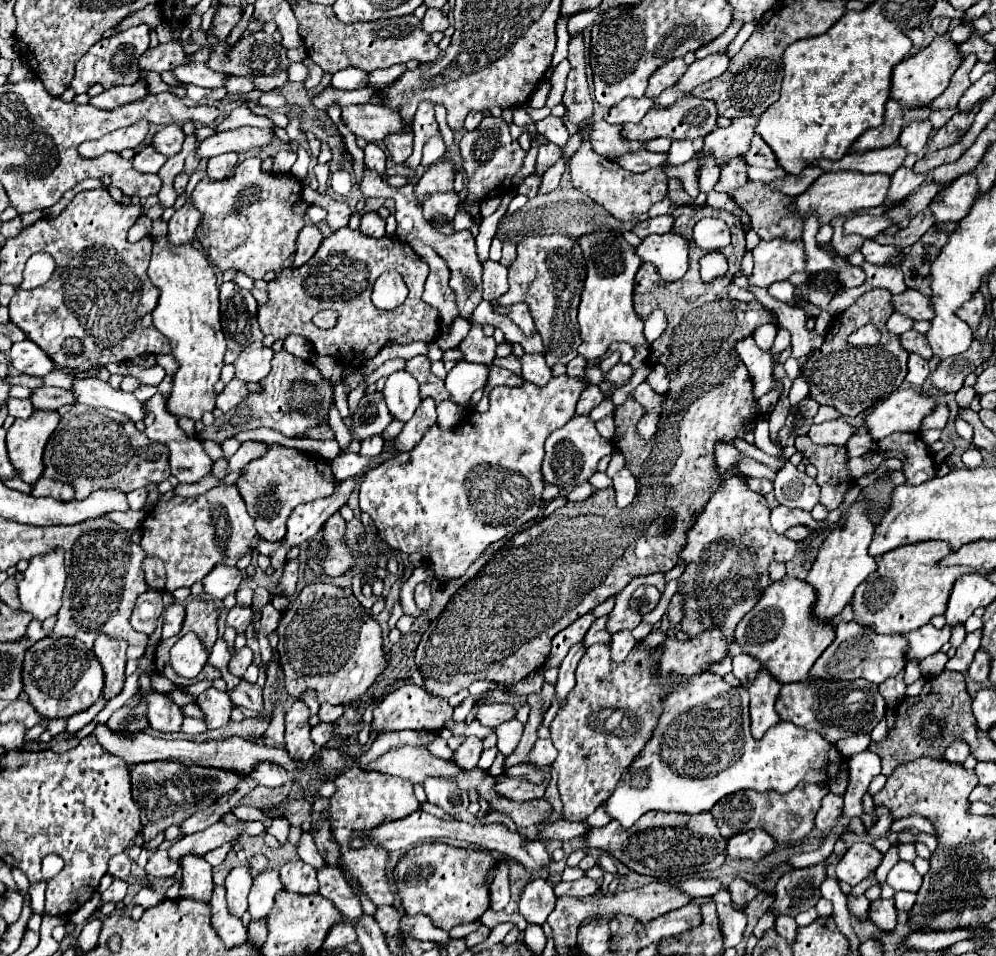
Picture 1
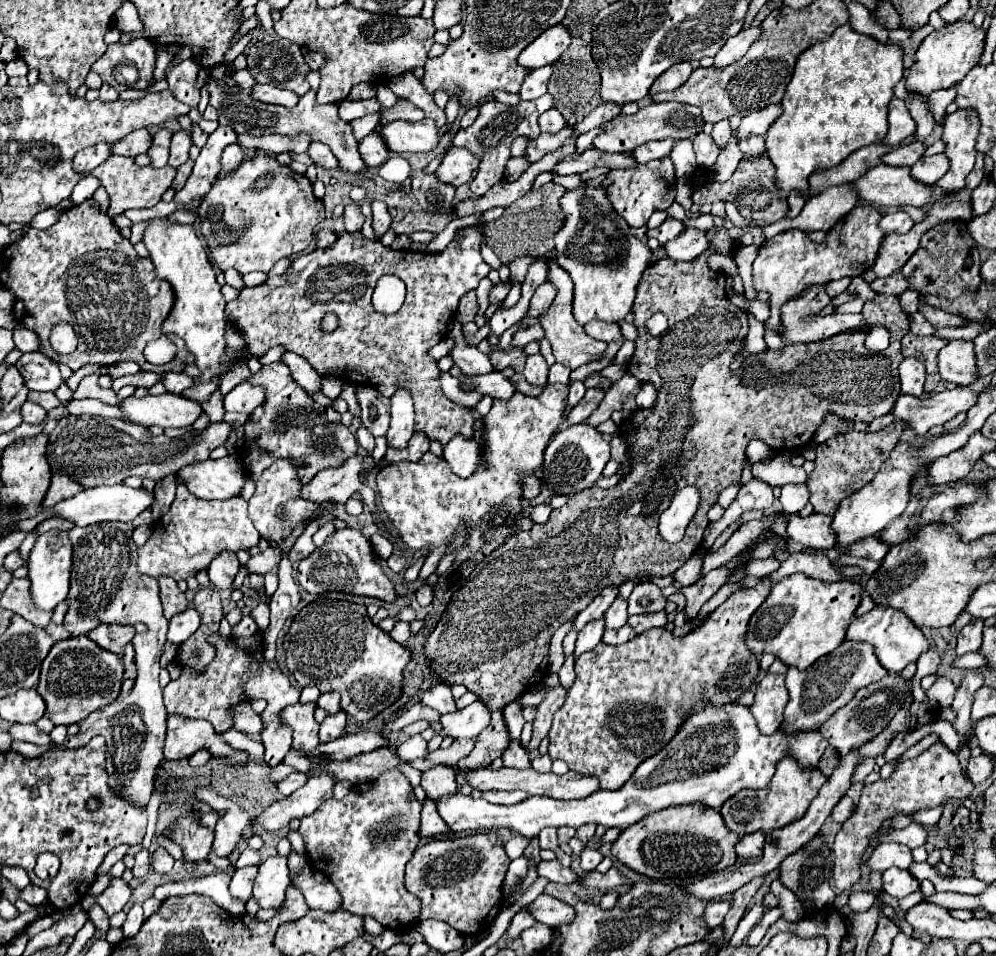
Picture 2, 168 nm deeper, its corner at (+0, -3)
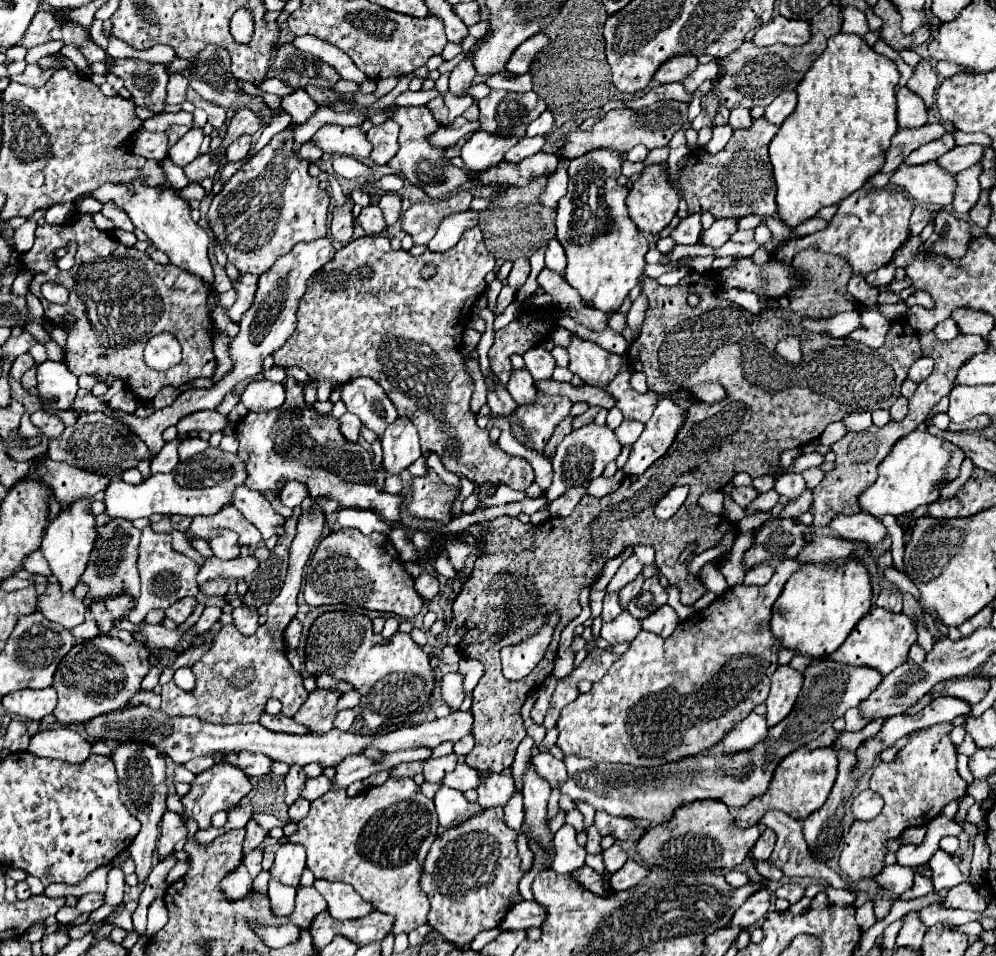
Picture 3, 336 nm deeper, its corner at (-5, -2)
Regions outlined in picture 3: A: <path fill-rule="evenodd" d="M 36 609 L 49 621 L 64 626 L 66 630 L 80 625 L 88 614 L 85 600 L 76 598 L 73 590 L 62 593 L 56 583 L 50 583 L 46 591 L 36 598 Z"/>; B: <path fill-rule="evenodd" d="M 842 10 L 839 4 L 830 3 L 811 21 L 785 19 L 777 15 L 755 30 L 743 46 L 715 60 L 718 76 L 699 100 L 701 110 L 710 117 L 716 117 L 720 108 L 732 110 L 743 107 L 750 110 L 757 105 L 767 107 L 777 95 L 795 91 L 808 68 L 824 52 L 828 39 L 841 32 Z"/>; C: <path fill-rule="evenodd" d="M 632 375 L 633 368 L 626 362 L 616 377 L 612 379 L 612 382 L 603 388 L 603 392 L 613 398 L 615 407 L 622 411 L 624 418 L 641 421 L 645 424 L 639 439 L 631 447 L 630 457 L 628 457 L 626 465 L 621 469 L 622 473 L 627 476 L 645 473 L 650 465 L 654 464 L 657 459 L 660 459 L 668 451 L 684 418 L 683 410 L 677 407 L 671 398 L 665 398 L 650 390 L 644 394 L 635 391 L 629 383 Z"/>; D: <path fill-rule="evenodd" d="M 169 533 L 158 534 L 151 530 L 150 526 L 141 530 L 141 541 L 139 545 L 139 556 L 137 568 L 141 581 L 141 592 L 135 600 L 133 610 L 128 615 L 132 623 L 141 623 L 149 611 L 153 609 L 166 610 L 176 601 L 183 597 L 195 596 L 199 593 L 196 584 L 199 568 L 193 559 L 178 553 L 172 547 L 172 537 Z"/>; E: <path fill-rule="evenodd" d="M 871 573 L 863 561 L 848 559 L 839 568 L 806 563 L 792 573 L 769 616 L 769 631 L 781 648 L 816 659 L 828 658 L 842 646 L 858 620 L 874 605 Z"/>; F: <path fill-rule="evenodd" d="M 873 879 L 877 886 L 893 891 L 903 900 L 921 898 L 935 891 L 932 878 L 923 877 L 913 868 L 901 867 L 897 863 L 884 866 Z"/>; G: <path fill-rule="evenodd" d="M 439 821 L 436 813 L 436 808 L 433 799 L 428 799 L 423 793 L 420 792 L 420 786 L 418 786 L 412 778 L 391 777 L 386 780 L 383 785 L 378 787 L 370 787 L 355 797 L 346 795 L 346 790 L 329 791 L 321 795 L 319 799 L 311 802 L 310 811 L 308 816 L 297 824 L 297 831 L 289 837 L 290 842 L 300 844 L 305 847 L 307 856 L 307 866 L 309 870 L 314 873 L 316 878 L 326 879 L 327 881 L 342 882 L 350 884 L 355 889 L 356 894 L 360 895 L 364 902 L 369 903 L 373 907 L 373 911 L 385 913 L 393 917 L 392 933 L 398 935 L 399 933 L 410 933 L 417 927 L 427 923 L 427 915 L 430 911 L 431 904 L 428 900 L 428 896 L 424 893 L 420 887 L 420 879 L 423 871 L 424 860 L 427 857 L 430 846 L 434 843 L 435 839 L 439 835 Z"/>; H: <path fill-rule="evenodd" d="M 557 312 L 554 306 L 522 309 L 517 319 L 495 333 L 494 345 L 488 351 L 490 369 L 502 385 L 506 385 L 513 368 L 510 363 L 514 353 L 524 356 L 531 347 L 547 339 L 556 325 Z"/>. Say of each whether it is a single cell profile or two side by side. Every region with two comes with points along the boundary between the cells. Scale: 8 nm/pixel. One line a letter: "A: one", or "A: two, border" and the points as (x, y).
A: one
B: two, border (810, 21), (809, 39), (801, 45), (775, 42), (770, 45), (755, 46), (748, 38)
C: two, border (661, 397), (654, 402), (652, 414), (645, 424)
D: one
E: one
F: two, border (915, 872), (912, 887), (898, 896)
G: one
H: one

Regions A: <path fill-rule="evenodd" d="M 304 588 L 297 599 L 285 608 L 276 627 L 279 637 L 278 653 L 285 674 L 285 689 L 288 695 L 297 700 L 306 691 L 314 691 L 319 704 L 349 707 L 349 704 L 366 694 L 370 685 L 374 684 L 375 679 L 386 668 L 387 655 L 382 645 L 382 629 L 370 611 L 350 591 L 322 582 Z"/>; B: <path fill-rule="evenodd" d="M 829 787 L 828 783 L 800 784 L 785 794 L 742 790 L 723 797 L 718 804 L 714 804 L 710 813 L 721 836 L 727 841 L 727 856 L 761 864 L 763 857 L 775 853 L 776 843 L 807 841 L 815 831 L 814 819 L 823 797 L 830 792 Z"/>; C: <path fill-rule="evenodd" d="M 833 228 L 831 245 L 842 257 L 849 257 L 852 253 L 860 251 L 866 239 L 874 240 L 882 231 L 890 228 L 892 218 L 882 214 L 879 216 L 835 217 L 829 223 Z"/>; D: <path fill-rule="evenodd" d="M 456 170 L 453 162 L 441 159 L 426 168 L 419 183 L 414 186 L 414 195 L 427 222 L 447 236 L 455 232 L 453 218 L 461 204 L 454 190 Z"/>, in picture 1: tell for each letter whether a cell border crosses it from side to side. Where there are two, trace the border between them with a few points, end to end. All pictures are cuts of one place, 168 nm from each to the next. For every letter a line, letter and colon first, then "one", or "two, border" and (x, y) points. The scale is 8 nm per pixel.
A: one
B: two, border (726, 840), (733, 834), (749, 829), (761, 828), (776, 842)
C: two, border (846, 217), (842, 223), (842, 231), (845, 234), (855, 232), (860, 234), (865, 240)
D: two, border (453, 190), (430, 193), (423, 200), (422, 205)

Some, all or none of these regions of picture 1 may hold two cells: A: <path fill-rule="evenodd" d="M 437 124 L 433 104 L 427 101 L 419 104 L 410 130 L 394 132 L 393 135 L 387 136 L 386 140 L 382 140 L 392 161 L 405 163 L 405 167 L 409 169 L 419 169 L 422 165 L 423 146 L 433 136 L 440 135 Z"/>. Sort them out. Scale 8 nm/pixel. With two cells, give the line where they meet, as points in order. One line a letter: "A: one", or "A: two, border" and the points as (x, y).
A: two, border (409, 130), (413, 133), (413, 144), (412, 151), (405, 159), (405, 162)

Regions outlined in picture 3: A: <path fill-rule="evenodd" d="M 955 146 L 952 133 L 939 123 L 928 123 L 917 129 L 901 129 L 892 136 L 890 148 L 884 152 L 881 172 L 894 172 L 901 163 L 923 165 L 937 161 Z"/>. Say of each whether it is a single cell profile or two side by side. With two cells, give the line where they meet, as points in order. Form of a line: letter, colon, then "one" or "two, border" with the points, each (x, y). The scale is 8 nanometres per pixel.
A: two, border (944, 131), (938, 137), (912, 150), (903, 159), (903, 162)

